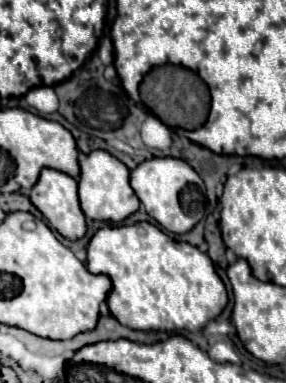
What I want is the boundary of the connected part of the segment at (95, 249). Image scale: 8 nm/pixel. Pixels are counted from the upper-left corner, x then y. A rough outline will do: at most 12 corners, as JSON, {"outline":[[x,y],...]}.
{"outline":[[151,222],[103,226],[87,270],[135,330],[191,330],[227,290],[199,248]]}

